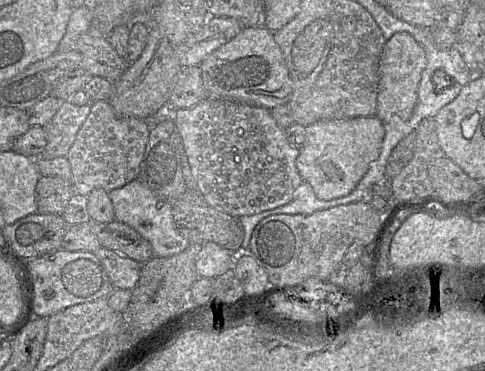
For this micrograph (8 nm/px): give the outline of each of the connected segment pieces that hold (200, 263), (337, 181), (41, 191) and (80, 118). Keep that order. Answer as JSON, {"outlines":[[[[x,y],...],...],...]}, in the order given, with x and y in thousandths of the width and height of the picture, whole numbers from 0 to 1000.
{"outlines":[[[[441,652],[419,655],[402,706],[410,747],[439,752],[466,736],[478,725],[487,687]]],[[[775,313],[658,323],[629,342],[631,369],[610,450],[658,536],[682,539],[726,518],[786,410],[792,332]]],[[[148,464],[146,485],[120,474],[82,474],[72,512],[74,574],[128,580],[153,520]]],[[[132,270],[111,315],[89,342],[95,361],[95,396],[87,426],[136,423],[159,361],[188,302],[192,275],[161,286]]]]}

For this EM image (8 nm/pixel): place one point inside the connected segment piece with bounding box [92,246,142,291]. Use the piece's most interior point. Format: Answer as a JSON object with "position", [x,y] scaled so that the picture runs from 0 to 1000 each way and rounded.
{"position":[254,733]}

